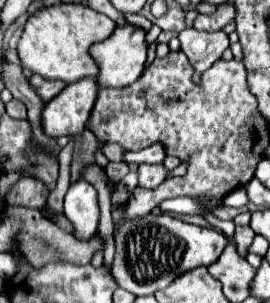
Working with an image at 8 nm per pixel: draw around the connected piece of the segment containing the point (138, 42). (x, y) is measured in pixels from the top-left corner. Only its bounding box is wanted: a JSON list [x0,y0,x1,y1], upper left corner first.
[90,26,146,86]

